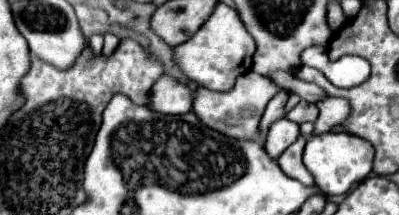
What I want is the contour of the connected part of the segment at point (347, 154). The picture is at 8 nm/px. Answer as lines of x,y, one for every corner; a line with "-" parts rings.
328,132
310,136
304,148
304,166
316,180
316,186
326,194
346,194
354,184
368,178
372,172
374,148
368,140
358,138
348,132

